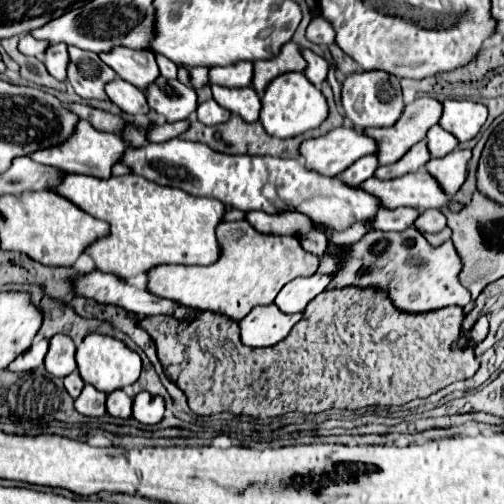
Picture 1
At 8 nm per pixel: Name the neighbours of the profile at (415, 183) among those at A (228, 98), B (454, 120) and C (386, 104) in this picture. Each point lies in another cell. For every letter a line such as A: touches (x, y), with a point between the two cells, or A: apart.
A: apart
B: apart
C: apart

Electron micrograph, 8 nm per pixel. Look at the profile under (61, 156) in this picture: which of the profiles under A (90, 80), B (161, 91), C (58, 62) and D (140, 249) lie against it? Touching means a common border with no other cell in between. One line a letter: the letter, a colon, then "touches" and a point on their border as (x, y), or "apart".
A: apart
B: apart
C: apart
D: touches (87, 175)

